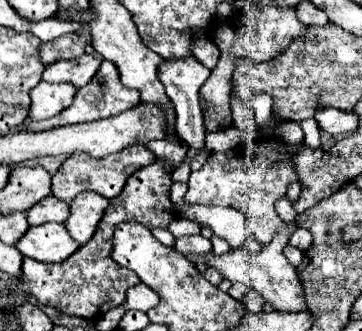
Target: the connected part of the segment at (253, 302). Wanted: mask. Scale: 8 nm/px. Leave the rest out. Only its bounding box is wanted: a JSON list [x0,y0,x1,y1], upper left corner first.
[243,290,265,312]

